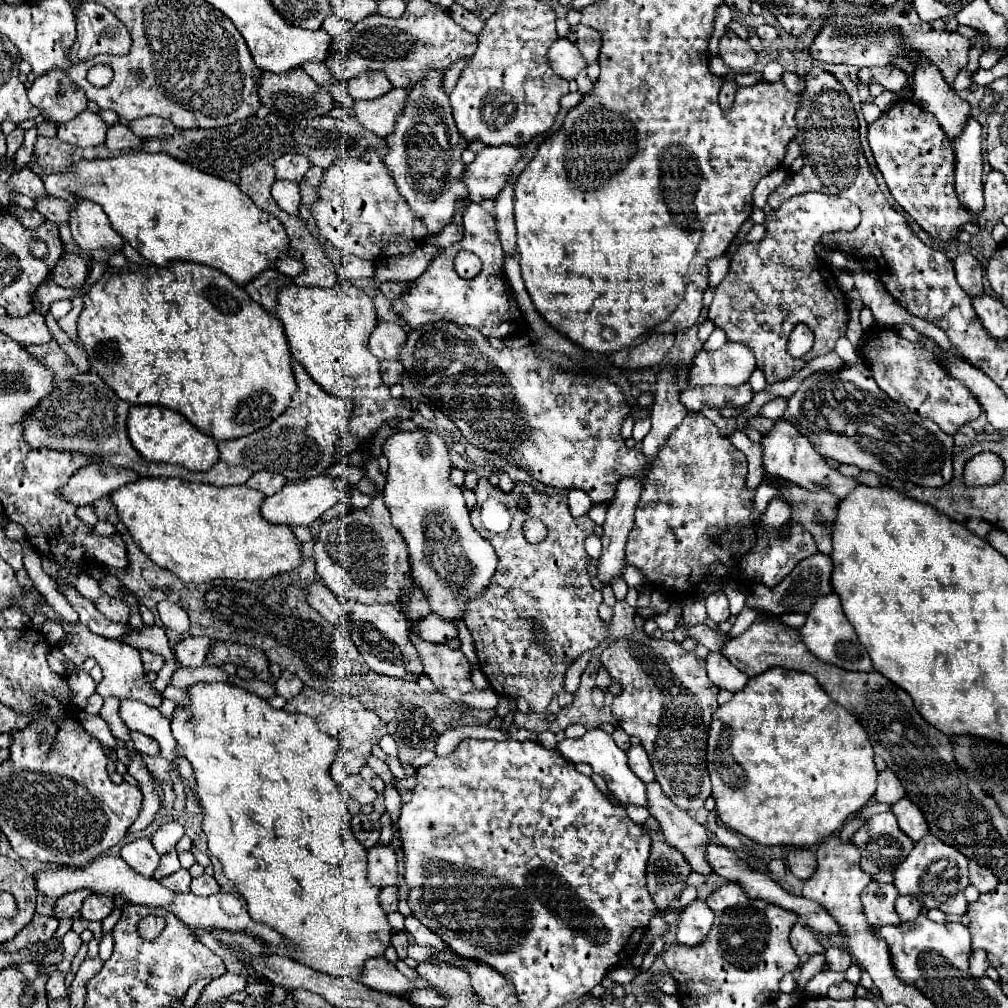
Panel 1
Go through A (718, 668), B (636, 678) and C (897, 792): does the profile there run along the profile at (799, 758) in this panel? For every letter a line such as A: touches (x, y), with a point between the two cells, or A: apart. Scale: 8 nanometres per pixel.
A: touches (744, 686)
B: touches (706, 751)
C: touches (876, 786)

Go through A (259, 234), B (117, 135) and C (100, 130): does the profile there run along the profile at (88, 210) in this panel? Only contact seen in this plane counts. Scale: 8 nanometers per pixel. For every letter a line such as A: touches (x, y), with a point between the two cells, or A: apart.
A: touches (106, 215)
B: apart
C: apart

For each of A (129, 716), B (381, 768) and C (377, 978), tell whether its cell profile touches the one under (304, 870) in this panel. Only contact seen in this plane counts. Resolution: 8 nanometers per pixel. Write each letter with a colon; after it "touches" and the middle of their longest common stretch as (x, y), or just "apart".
A: touches (174, 738)
B: apart
C: touches (365, 964)

